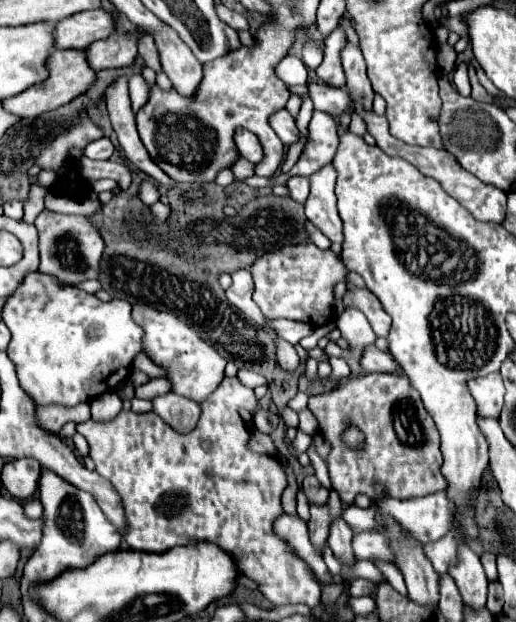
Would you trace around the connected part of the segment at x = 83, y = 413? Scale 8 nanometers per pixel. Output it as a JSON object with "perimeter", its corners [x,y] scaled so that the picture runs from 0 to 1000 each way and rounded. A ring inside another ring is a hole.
{"perimeter":[[[172,648],[165,651],[145,651],[145,654],[126,654],[126,651],[83,651],[72,658],[72,680],[91,690],[110,696],[130,677],[169,677],[176,674],[176,654]]]}

